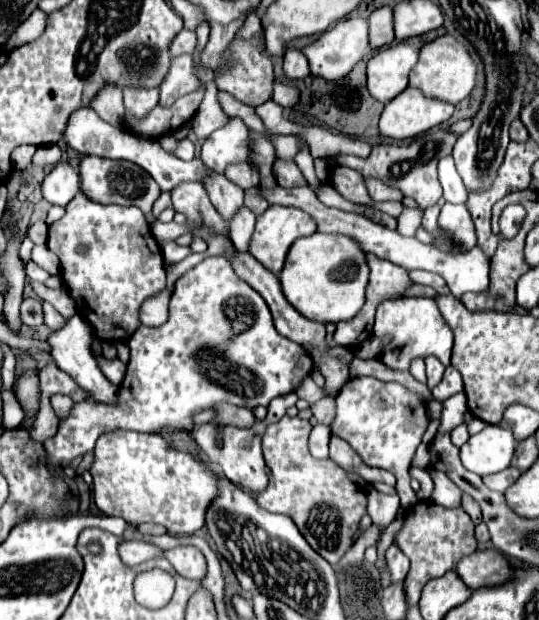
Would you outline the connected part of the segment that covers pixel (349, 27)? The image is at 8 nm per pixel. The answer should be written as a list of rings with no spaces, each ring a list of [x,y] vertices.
[[[345,18],[337,22],[333,28],[329,28],[319,40],[315,40],[311,46],[303,50],[309,60],[309,68],[313,74],[319,74],[323,78],[343,78],[343,74],[349,74],[353,66],[367,58],[371,52],[369,46],[369,24],[365,18]]]

